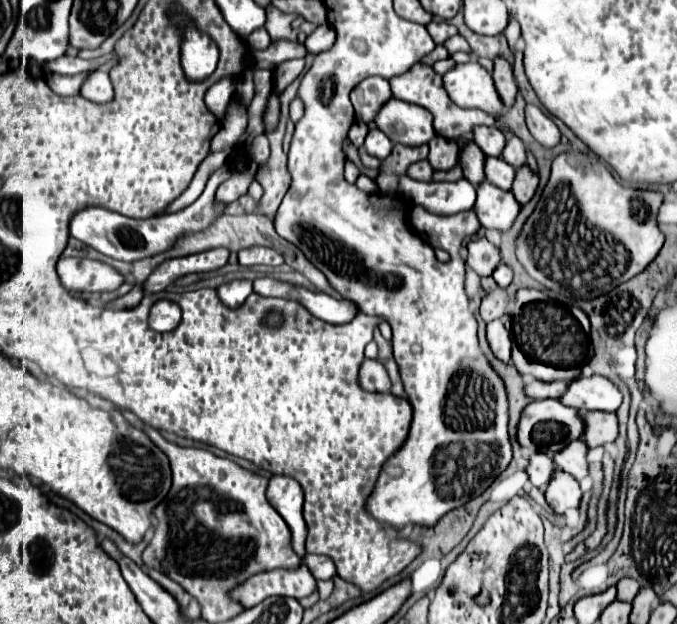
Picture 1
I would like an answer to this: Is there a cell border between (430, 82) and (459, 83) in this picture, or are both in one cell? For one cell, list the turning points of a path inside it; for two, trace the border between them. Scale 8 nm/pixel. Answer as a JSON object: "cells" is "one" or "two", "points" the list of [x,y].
{"cells":"two","points":[[442,76],[446,93],[460,107],[482,109],[482,111],[493,115],[499,120]]}

